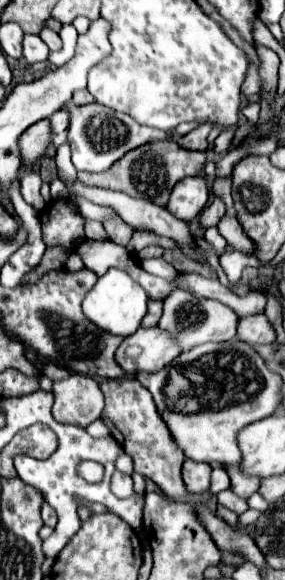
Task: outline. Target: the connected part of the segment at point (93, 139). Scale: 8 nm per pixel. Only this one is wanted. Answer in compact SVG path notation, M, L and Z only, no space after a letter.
M88 104L88 106L66 106L70 110L70 128L68 128L68 140L72 146L72 162L76 170L84 172L104 172L108 170L116 160L120 160L124 154L128 154L134 148L140 148L148 142L158 140L178 140L178 134L162 132L156 128L148 128L132 120L128 114L108 110L100 104Z

